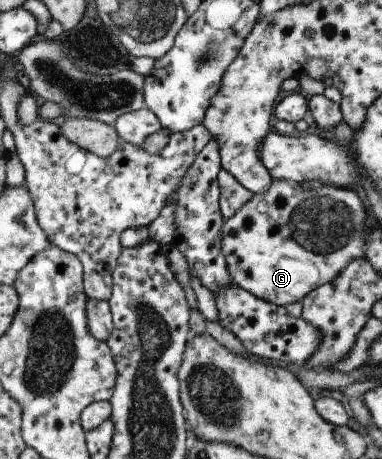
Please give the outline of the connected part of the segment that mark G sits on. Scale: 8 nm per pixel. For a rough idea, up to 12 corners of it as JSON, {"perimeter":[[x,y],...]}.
{"perimeter":[[272,180],[221,223],[231,283],[277,306],[363,257],[350,187]]}

